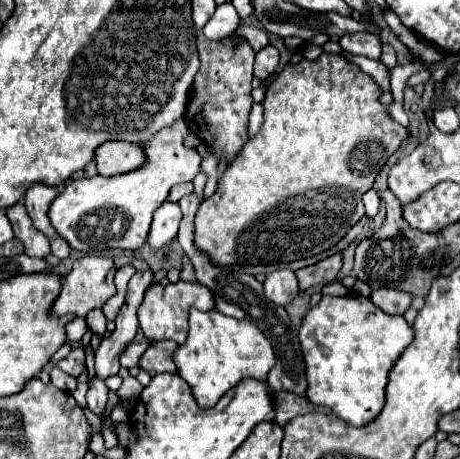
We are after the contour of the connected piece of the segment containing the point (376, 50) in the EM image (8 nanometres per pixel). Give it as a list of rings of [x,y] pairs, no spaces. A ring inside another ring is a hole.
[[[352,33],[352,35],[344,35],[340,37],[340,47],[352,55],[364,55],[368,59],[380,61],[380,39],[372,33]]]

